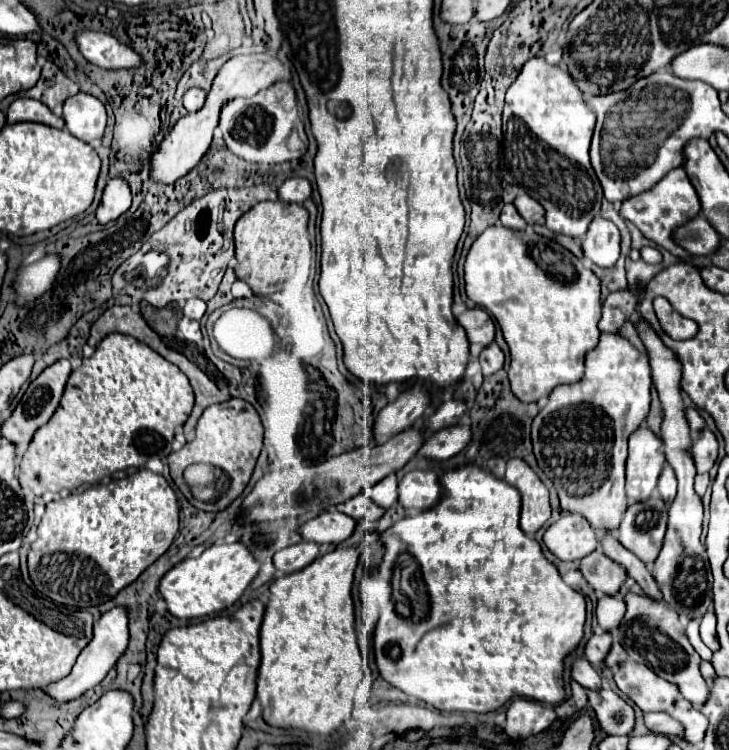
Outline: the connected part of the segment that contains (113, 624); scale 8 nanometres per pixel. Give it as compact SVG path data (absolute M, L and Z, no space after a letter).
M116 606L116 608L108 610L108 612L104 612L100 616L100 620L94 622L94 636L88 642L88 646L80 652L80 656L78 656L72 672L66 678L62 678L62 680L52 682L50 686L44 686L42 692L46 696L50 696L52 700L56 700L56 702L68 702L68 700L80 698L86 690L94 688L96 684L100 684L106 678L106 674L110 672L110 668L124 654L124 650L128 646L128 640L130 640L130 632L128 632L128 610L124 606Z

